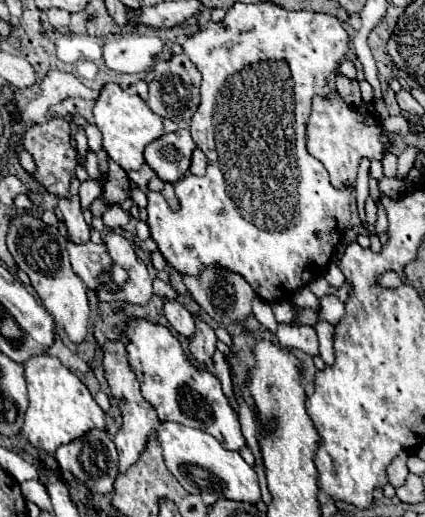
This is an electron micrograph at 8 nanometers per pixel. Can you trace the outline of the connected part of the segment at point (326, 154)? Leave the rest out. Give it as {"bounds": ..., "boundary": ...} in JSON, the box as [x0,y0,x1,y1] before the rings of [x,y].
{"bounds":[306,92,394,188],"boundary":[[[332,92],[328,96],[316,96],[312,100],[306,136],[308,136],[306,142],[308,152],[314,158],[318,158],[330,172],[334,188],[352,188],[356,184],[360,160],[362,158],[368,158],[370,162],[382,160],[388,148],[394,144],[374,114],[362,114],[356,106],[346,104],[338,92]]]}

